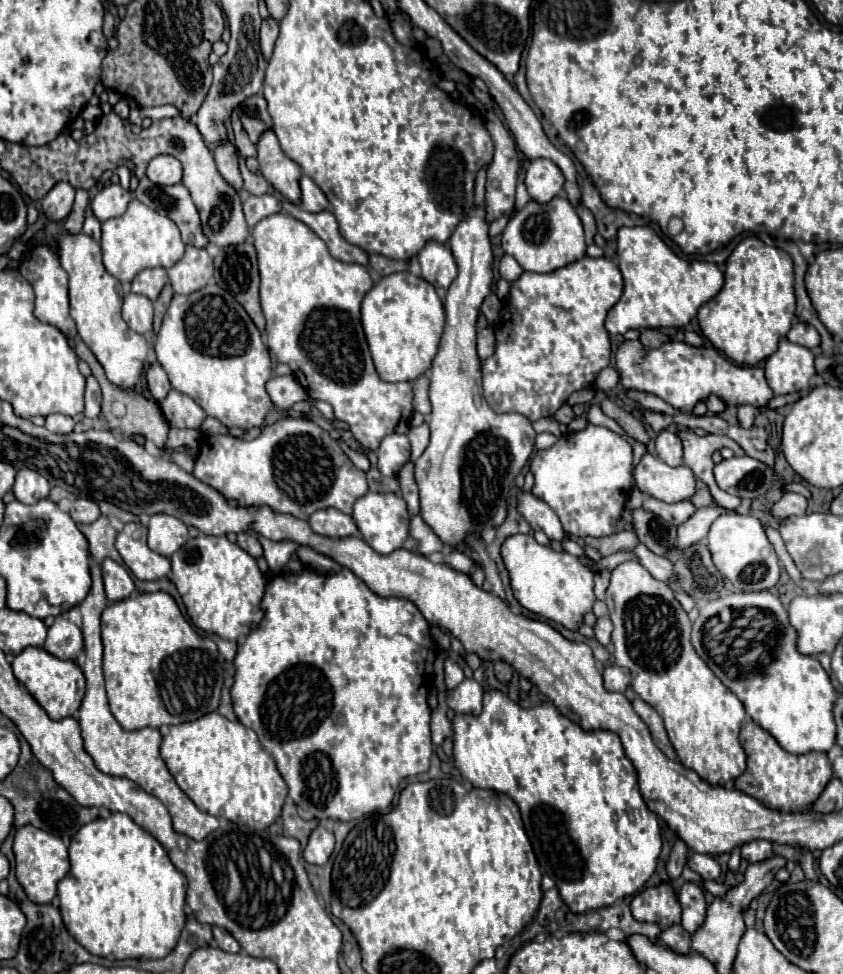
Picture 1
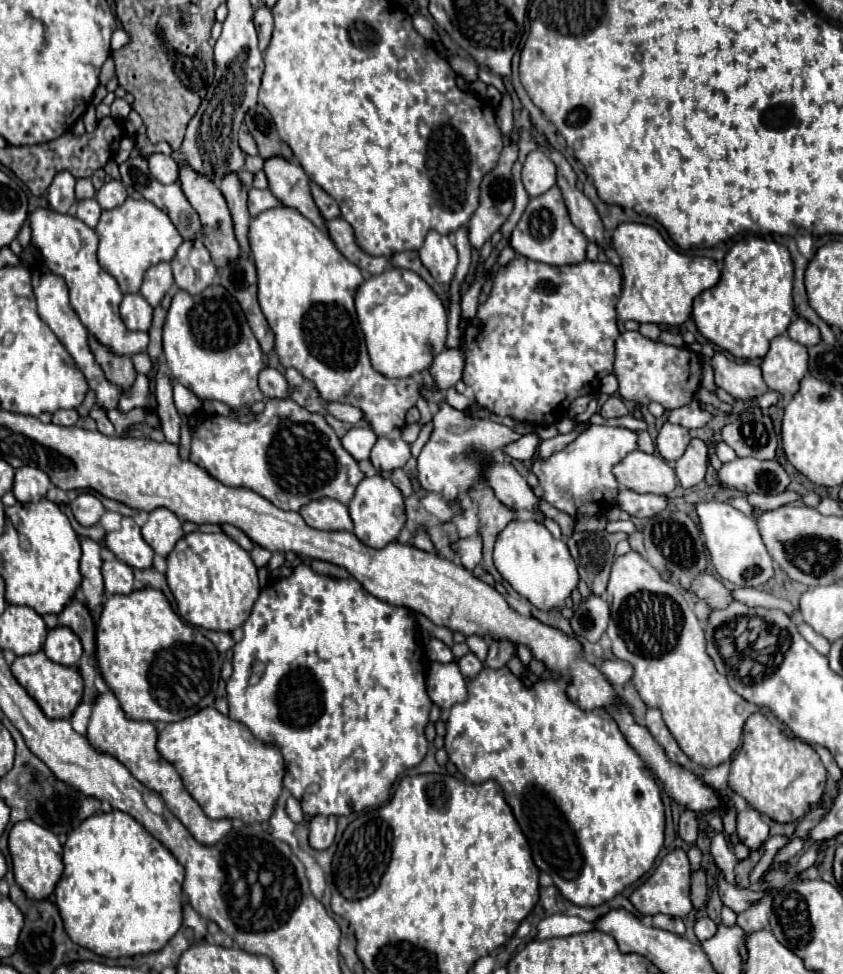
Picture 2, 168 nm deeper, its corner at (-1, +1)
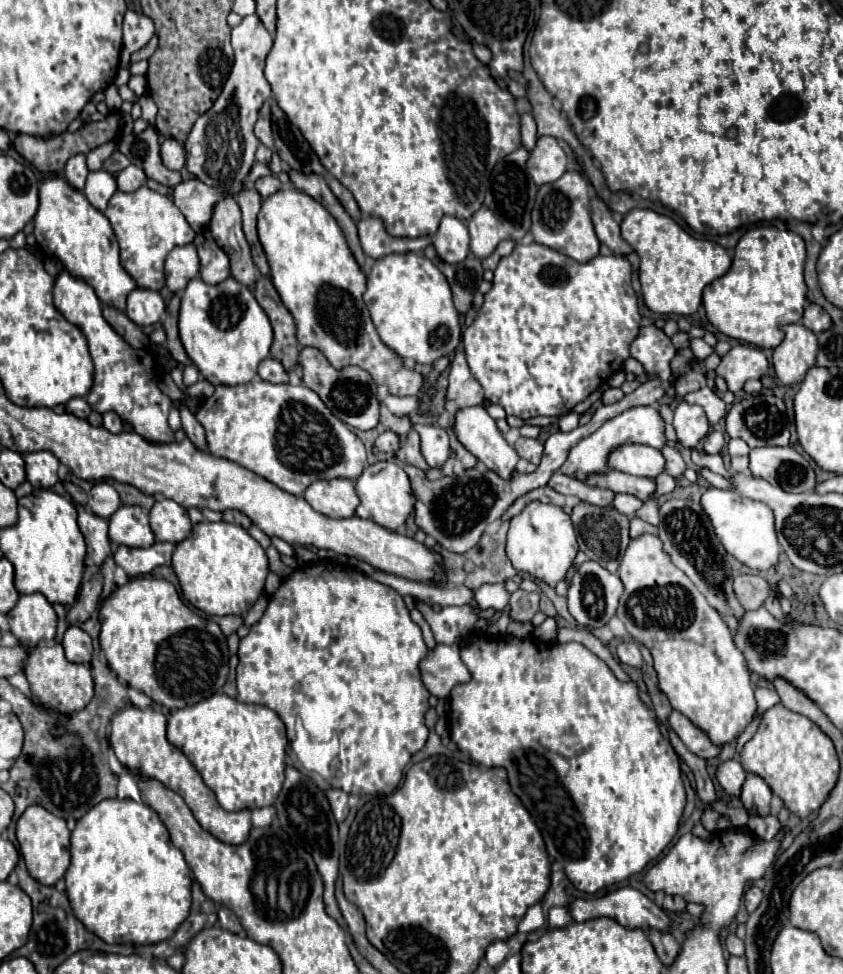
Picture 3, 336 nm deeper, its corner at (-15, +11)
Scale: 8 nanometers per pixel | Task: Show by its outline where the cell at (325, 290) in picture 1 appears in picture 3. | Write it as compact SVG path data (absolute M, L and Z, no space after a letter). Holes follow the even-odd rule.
M280 189L280 193L274 193L272 197L262 201L262 209L258 213L258 237L270 263L272 283L284 307L296 321L296 337L302 347L320 349L334 369L356 365L368 371L376 385L388 387L390 395L406 397L420 393L424 377L416 369L408 367L392 349L388 349L380 341L370 319L370 313L362 301L366 289L366 273L360 269L354 255L350 253L344 233L338 227L336 219L318 201L314 201L310 195L298 189Z

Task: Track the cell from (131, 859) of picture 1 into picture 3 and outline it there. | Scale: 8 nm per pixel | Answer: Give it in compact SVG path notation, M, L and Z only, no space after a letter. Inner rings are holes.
M108 799L92 807L82 819L78 819L72 831L72 863L66 871L66 895L72 911L84 923L88 931L102 941L154 945L170 939L180 923L190 915L190 867L178 847L172 845L168 829L160 821L158 813L144 803L132 799Z

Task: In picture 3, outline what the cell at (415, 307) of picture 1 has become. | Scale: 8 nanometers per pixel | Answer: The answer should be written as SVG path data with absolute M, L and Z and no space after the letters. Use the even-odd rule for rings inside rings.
M394 253L376 259L372 271L368 273L364 301L382 343L404 359L430 365L444 355L452 355L462 339L460 315L454 307L450 285L424 255Z

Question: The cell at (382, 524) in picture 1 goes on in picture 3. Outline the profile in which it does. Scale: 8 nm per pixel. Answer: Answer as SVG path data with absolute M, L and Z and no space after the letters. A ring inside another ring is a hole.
M380 461L380 463L368 465L364 473L354 481L354 485L360 497L360 505L356 509L356 515L360 519L372 519L376 525L396 531L406 523L408 515L414 511L414 495L410 489L410 479L406 471L396 463Z

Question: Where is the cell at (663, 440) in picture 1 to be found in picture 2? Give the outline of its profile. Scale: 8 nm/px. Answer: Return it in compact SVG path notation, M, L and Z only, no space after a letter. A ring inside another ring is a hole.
M664 423L664 427L658 431L658 437L656 437L656 449L658 453L666 459L666 461L678 461L686 447L690 443L690 433L688 429L684 427L678 427L674 423Z

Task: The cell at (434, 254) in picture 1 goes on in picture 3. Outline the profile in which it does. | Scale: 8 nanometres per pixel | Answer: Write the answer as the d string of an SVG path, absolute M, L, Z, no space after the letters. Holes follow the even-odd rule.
M444 217L434 235L434 247L446 263L460 263L470 253L470 235L464 221Z

